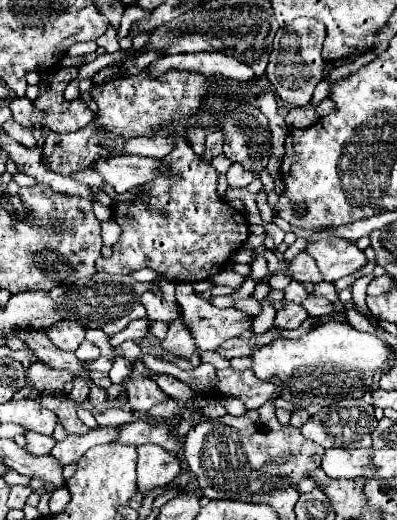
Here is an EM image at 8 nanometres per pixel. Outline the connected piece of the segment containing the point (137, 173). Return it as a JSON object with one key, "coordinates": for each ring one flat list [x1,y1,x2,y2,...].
{"coordinates":[[119,155,109,157,109,161,97,161,97,165,93,165,93,171,97,171,107,183,111,183,117,193,125,193,131,187,153,181,157,171,165,169,157,159,151,157]]}

